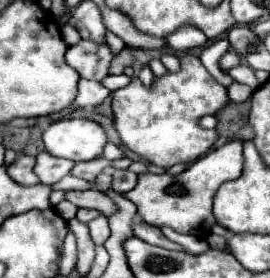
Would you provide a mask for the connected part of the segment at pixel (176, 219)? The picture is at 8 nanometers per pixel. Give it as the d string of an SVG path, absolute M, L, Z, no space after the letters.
M234 140L228 142L212 152L208 152L206 156L198 158L196 162L192 162L182 174L178 176L168 176L168 174L140 174L138 176L138 184L134 190L126 192L124 196L128 200L132 200L138 208L138 214L144 222L152 224L152 226L168 226L180 234L191 234L198 237L198 230L210 232L210 228L216 224L216 218L212 214L212 200L216 190L228 182L238 178L238 174L242 172L242 142Z

